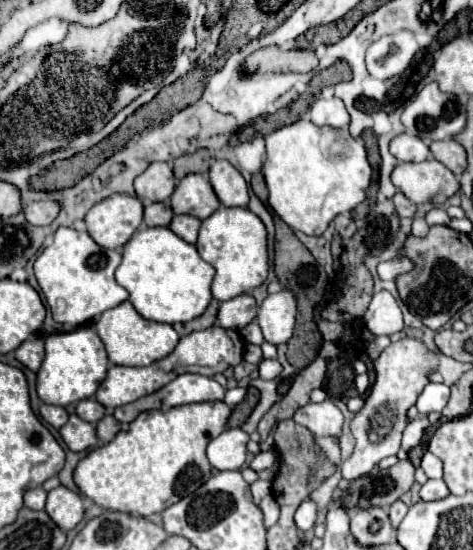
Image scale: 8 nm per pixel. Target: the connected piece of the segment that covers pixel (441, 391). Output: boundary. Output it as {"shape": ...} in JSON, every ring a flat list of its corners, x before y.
{"shape":[[429,383,425,391,417,399,417,409,421,415,429,415,431,411,441,411,447,405,449,387,443,383]]}

